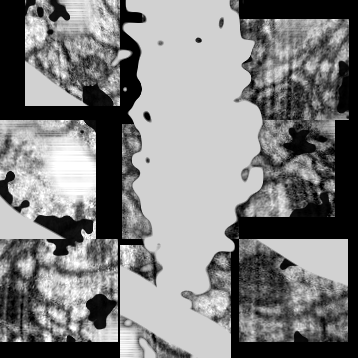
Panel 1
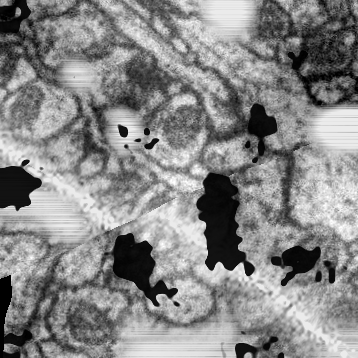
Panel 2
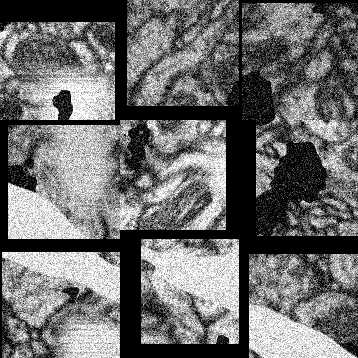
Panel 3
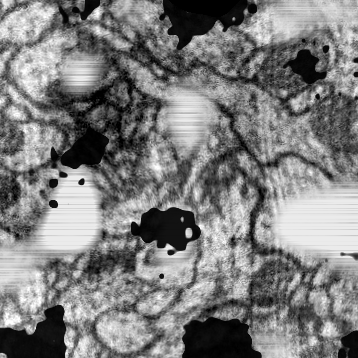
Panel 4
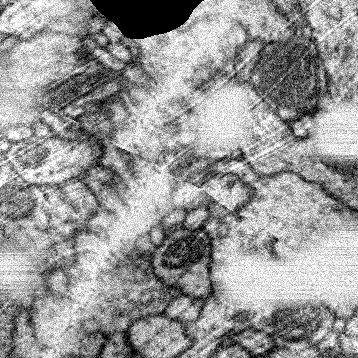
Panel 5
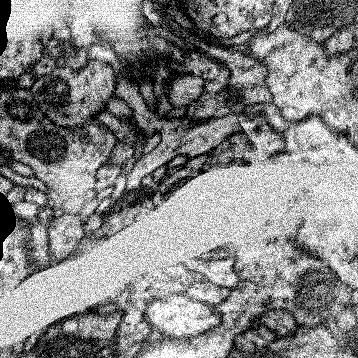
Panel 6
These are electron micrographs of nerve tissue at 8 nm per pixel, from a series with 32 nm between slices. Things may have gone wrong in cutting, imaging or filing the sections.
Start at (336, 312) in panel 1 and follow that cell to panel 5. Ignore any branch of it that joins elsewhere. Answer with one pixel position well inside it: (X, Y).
(256, 343)

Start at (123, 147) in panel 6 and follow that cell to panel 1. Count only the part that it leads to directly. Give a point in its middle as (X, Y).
(25, 265)

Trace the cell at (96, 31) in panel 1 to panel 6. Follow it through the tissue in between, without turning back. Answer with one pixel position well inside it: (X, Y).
(65, 233)

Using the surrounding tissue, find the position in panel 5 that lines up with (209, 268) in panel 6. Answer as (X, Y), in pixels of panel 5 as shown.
(186, 274)

